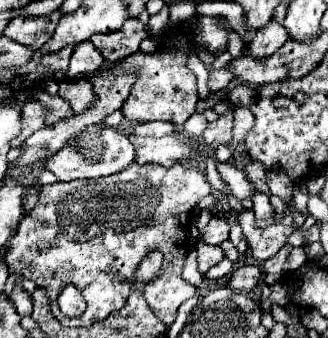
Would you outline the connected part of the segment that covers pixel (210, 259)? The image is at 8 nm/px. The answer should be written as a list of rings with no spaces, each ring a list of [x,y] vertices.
[[[202,240],[196,242],[196,250],[198,250],[198,270],[200,270],[200,274],[206,274],[212,266],[216,266],[224,258],[224,252],[220,250],[220,246],[208,246]]]

